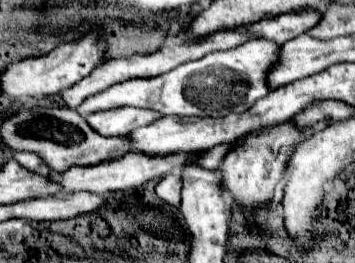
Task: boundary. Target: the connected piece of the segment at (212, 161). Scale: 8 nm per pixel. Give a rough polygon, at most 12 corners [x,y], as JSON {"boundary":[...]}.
{"boundary":[[219,145],[205,151],[199,161],[207,169],[219,169],[231,145]]}

